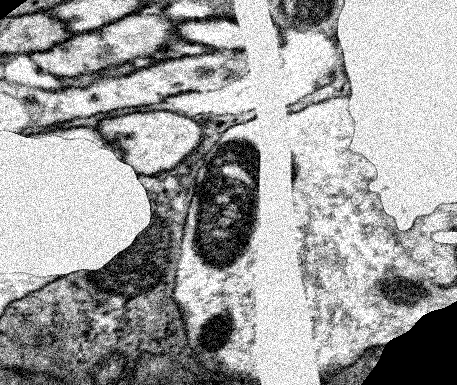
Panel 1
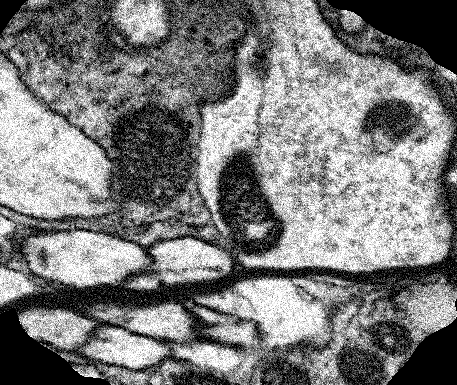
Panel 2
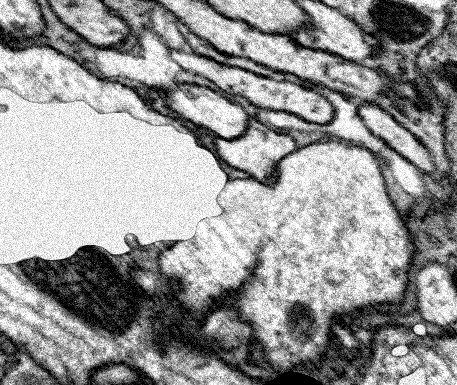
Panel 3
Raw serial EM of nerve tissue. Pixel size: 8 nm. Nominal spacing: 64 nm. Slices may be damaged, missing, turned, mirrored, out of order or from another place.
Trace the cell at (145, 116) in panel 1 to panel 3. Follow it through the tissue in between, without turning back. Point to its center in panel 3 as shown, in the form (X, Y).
(258, 153)

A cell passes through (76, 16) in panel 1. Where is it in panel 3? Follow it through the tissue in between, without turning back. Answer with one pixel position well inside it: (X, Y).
(332, 33)

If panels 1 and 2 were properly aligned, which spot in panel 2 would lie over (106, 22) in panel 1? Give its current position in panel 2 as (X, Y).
(120, 335)

